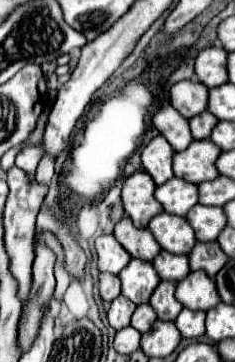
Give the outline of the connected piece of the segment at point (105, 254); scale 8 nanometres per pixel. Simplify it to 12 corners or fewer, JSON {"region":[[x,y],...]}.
{"region":[[115,236],[95,240],[99,270],[119,274],[131,260]]}

